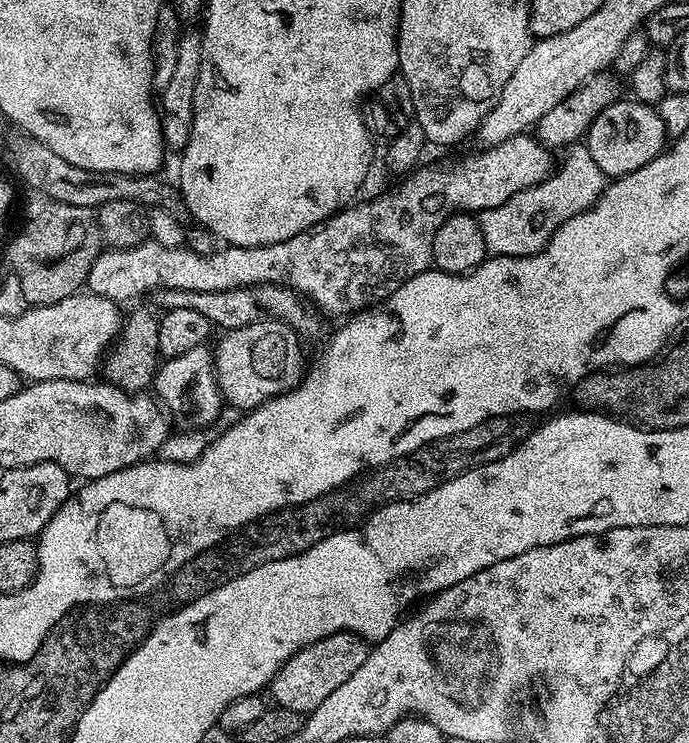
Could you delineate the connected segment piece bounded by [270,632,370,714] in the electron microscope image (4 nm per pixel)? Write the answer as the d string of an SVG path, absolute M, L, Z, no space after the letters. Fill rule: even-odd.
M339 632L330 634L302 650L298 650L278 670L273 678L270 690L274 694L276 704L289 708L292 711L307 714L329 696L330 690L338 690L362 662L366 662L370 648L361 638L353 632Z

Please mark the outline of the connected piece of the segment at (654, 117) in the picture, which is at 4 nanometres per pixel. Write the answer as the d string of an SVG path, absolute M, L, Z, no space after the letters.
M621 98L616 103L606 106L606 110L602 110L602 114L598 114L598 118L594 118L594 122L588 127L586 143L590 150L590 158L594 158L598 170L602 170L605 177L615 178L646 166L646 162L650 162L664 151L666 133L660 113L653 105L639 104L637 100L631 98Z

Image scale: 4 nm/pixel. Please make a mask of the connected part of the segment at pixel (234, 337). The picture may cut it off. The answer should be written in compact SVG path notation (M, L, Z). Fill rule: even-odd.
M267 320L254 326L242 326L225 331L220 345L215 345L216 381L220 395L240 410L251 410L277 395L276 356L296 356L301 341L289 324ZM300 343L300 344L299 344Z

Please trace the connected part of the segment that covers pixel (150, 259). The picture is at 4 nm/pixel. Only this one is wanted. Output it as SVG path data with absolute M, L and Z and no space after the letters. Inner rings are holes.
M532 134L511 136L506 138L506 142L484 146L479 150L481 152L476 152L465 160L456 160L445 168L436 168L433 172L426 173L425 176L409 175L405 179L409 180L393 196L376 196L373 200L362 201L361 204L353 203L321 224L315 224L310 230L294 234L294 238L286 238L286 242L249 248L224 246L221 247L221 252L212 250L205 254L192 252L186 246L162 246L157 240L149 238L133 248L101 251L88 275L87 291L93 296L105 296L108 300L123 302L132 300L135 296L147 297L161 288L221 292L245 288L251 284L281 284L294 290L329 317L347 317L349 314L363 312L366 308L382 303L410 278L433 267L434 234L450 217L455 216L457 212L479 214L494 206L502 206L502 202L514 198L514 194L522 190L540 184L554 171L553 153Z

